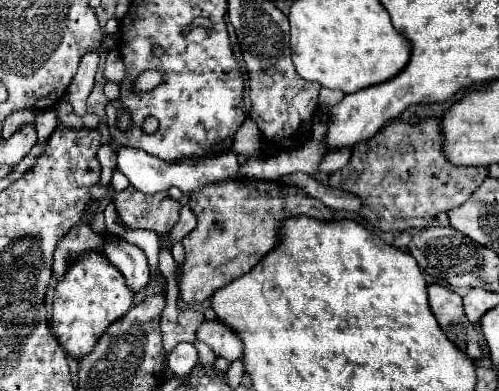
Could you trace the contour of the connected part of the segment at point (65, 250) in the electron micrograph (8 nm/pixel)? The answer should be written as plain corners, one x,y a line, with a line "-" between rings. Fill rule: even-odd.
86,224
74,226
58,244
54,250
54,274
60,280
60,276
64,276
68,262
74,260
76,254
84,252
84,250
100,250
102,252
102,238
98,234
94,234

